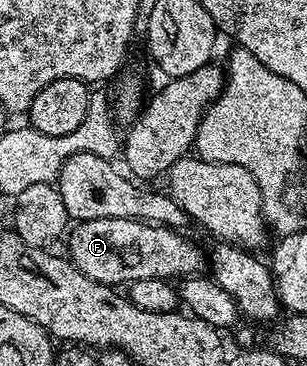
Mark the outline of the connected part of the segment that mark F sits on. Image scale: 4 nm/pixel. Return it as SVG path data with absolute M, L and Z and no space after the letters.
M93 219L78 222L74 228L69 233L69 259L82 273L89 275L89 279L102 285L123 287L137 279L194 277L209 265L208 254L203 254L197 242L190 241L186 232L167 225L137 219Z

